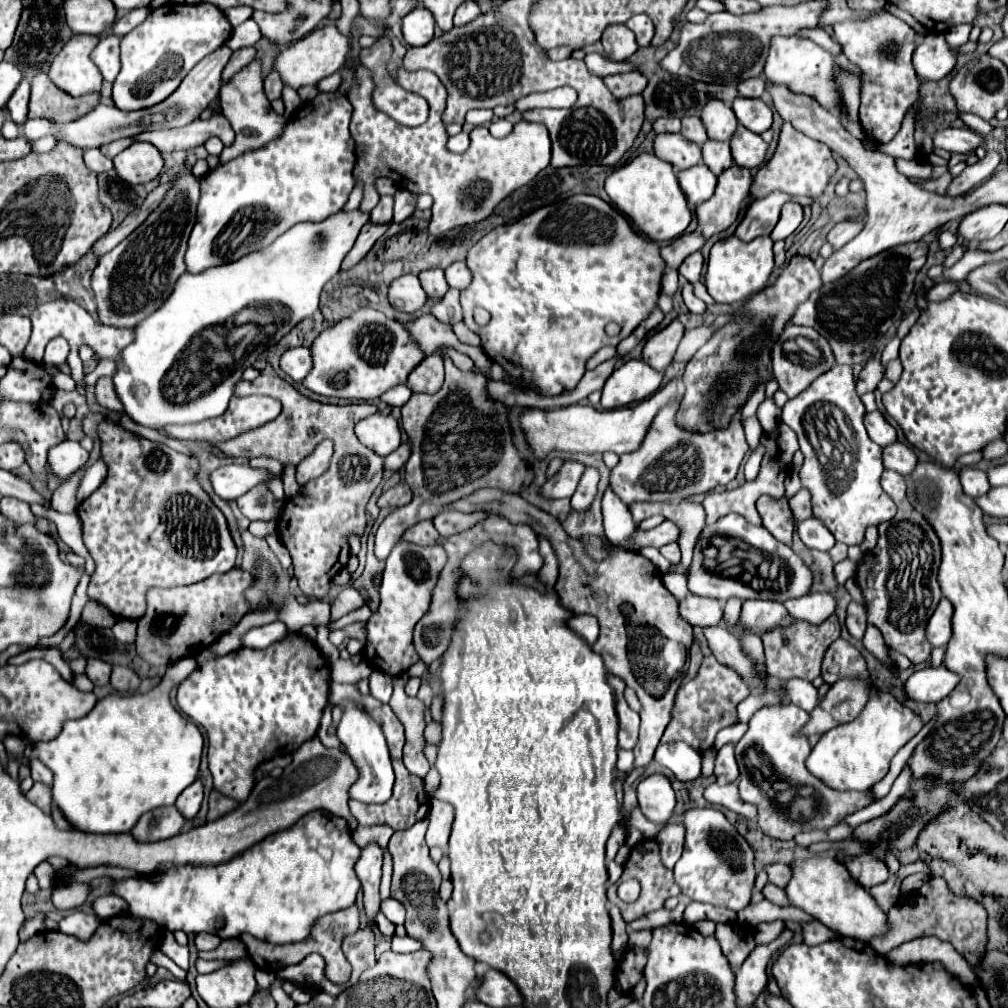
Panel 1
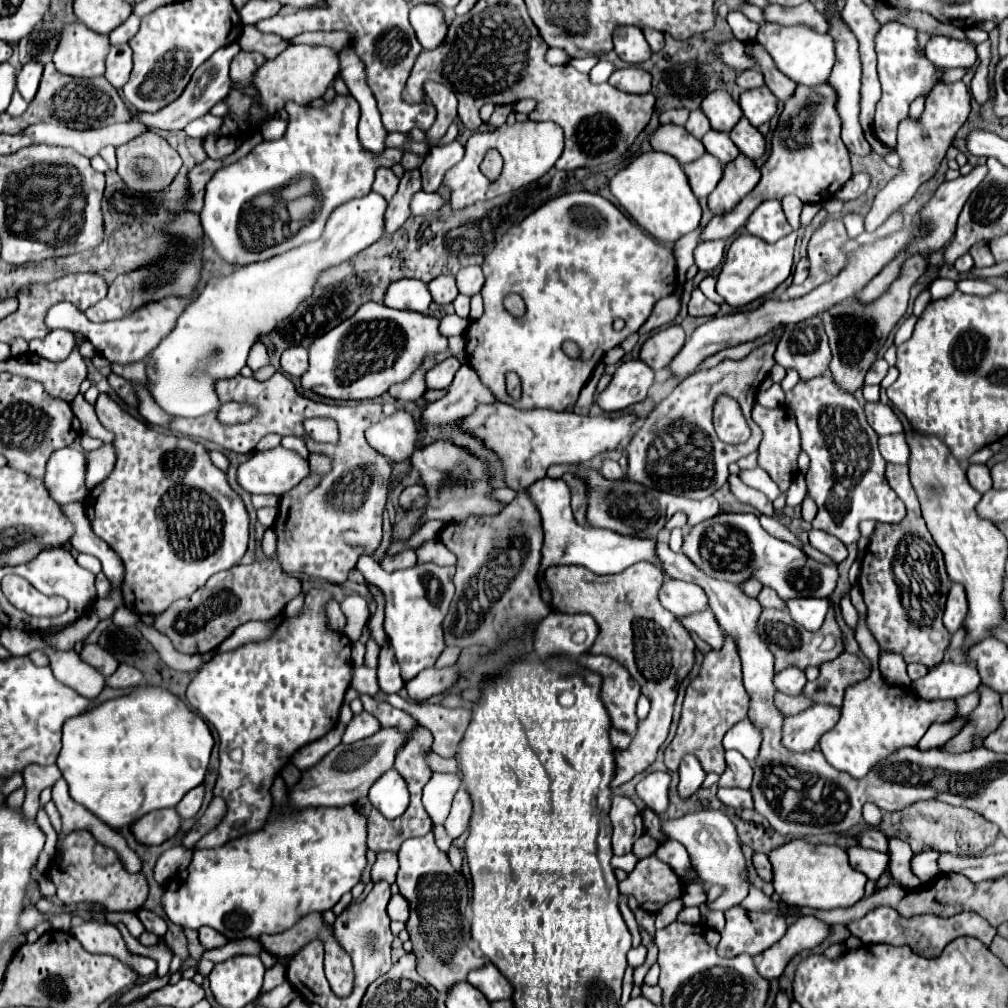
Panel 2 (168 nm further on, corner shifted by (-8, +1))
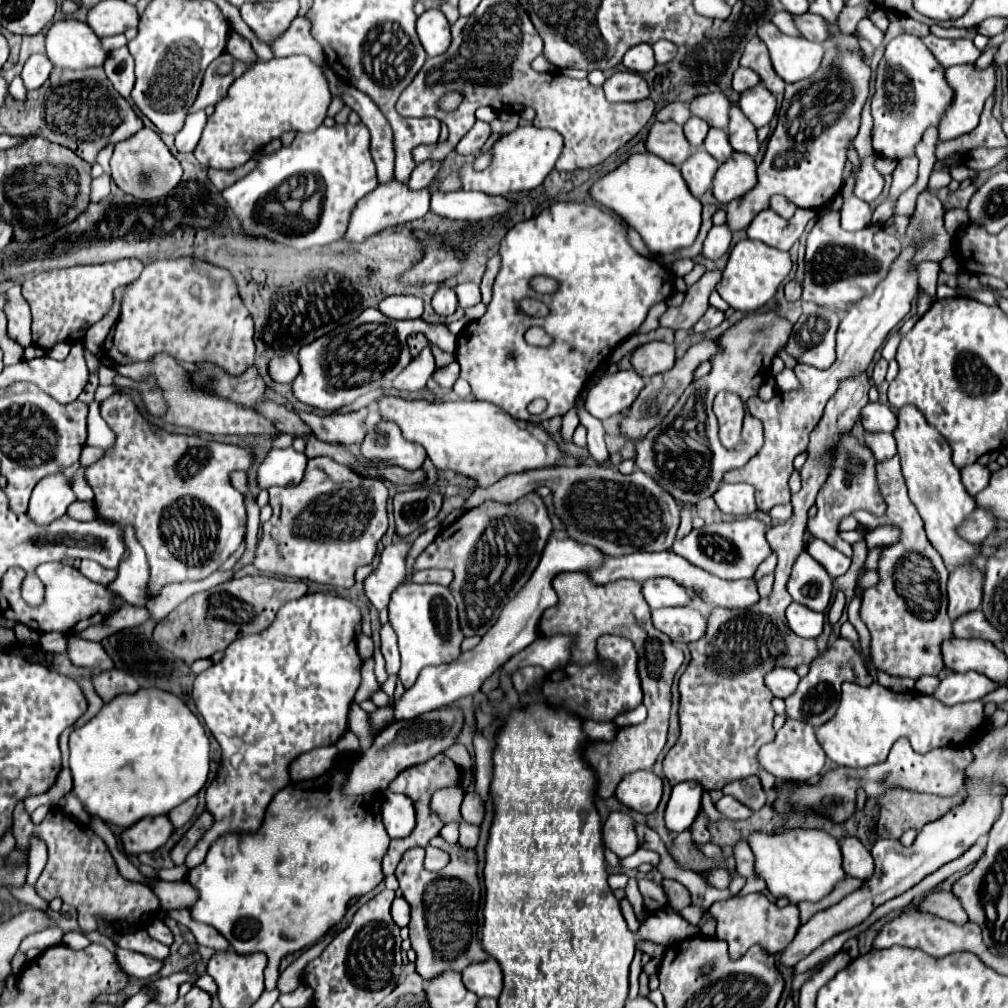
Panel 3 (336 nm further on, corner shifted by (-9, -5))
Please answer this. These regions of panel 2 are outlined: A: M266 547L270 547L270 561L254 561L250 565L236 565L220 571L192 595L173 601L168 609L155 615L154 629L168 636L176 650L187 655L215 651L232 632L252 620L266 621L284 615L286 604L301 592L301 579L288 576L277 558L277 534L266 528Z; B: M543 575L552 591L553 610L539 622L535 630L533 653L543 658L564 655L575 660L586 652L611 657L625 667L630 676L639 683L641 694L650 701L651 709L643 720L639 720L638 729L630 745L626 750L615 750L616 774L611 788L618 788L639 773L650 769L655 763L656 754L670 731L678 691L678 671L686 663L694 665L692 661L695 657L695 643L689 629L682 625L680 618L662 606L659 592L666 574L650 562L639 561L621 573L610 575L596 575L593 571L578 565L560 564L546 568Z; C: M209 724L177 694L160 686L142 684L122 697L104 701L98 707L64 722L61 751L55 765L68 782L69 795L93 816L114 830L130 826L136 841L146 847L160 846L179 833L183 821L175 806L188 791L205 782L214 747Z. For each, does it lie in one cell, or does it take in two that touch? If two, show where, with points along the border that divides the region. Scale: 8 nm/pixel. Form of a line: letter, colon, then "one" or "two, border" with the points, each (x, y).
A: one
B: two, border (553, 610), (569, 613), (587, 613), (595, 621), (598, 627), (598, 635), (589, 651)
C: two, border (174, 807), (168, 806), (147, 812), (130, 826)

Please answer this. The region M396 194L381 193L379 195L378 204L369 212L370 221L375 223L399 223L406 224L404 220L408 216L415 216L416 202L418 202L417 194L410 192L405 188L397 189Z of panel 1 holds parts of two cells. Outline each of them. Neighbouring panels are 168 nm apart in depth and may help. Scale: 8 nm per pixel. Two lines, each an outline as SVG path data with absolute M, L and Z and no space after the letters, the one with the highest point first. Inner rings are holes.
M405 188L397 189L396 194L393 195L394 204L393 204L393 223L406 224L404 220L408 218L408 216L412 216L412 212L415 216L416 202L418 202L417 194L414 192L410 192Z
M381 193L378 204L369 212L370 221L375 223L393 224L393 204L394 198L390 193Z

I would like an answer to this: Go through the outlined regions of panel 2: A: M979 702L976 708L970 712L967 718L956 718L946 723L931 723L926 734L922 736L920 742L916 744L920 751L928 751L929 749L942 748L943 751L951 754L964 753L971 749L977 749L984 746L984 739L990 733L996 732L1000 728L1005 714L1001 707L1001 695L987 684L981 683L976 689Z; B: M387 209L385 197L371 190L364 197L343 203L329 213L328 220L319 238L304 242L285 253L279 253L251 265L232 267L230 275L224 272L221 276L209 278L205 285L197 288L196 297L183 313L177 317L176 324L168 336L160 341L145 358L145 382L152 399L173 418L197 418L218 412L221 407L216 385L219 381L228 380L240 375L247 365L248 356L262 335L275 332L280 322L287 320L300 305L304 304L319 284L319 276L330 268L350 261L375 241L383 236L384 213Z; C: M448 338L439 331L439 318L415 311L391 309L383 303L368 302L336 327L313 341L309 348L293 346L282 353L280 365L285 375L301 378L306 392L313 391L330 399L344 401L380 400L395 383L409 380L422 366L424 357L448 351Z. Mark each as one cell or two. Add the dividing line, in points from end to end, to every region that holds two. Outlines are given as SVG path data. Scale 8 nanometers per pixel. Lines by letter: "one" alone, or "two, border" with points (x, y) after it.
A: two, border (966, 719), (953, 733), (941, 747)
B: one
C: two, border (309, 348), (308, 367), (301, 377)

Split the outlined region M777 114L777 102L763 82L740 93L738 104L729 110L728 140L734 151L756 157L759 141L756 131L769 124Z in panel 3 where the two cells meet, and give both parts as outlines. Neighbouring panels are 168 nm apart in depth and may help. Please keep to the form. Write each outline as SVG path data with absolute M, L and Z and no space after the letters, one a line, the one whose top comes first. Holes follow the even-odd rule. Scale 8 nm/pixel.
M763 82L756 83L749 90L740 93L738 106L755 128L769 124L777 114L777 102Z
M738 104L732 105L730 108L728 121L728 140L734 151L756 157L760 150L756 133L758 128L755 128L755 125L745 117Z

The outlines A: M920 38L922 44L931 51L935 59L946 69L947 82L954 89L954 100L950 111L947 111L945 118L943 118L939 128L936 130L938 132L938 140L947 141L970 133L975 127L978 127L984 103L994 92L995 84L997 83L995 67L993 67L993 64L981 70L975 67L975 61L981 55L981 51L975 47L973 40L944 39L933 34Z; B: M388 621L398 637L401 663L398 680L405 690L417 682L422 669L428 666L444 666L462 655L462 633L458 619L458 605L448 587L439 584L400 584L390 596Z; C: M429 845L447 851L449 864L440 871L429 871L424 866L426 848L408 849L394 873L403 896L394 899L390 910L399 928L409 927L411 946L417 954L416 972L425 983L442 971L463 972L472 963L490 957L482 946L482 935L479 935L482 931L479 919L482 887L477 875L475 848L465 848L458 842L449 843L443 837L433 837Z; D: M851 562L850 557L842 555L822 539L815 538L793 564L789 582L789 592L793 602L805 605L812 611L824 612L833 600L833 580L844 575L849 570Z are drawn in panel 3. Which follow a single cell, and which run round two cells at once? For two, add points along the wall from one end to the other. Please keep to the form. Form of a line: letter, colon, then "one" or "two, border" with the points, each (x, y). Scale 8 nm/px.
A: two, border (974, 63), (955, 64), (949, 66), (946, 70)
B: one
C: two, border (402, 897), (410, 907), (408, 926)
D: two, border (806, 549), (821, 565), (832, 580)

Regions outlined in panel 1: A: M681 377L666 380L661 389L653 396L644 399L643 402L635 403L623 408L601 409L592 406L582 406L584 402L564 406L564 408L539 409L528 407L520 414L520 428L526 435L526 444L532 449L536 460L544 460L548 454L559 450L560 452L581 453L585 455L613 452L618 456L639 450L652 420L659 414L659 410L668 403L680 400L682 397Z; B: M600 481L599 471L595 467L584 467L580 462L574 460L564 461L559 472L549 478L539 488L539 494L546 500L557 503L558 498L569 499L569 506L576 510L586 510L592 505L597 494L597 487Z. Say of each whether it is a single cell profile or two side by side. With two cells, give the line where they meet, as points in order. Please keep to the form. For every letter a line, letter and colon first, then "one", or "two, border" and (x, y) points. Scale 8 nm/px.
A: one
B: two, border (585, 467), (579, 477), (575, 491), (569, 499)

